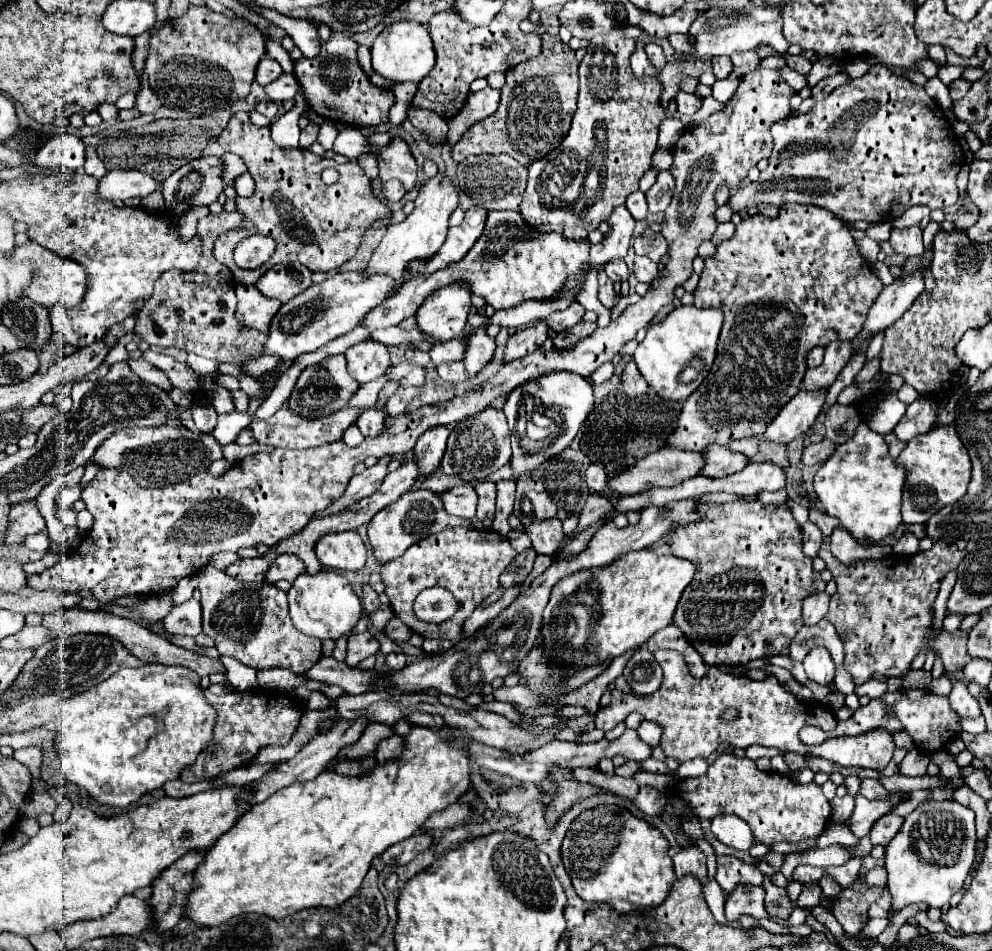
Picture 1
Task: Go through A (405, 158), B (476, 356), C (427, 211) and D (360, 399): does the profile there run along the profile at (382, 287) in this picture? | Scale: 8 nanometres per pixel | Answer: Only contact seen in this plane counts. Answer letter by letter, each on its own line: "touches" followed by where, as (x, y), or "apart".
A: apart
B: apart
C: touches (387, 275)
D: apart

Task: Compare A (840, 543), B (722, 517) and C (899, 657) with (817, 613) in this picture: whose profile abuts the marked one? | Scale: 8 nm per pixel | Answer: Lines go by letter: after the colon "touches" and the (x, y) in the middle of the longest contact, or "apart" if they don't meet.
A: apart
B: touches (802, 603)
C: touches (828, 607)

